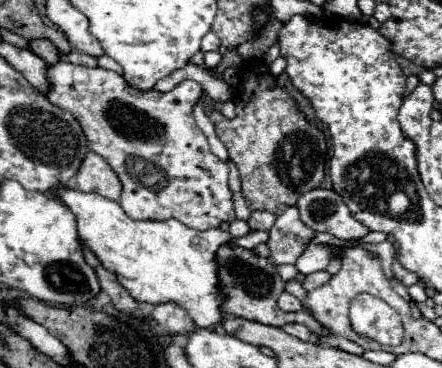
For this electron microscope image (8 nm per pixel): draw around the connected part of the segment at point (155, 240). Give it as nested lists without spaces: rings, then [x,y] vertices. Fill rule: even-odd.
[[[53,188],[51,190],[75,216],[77,216],[77,230],[81,242],[85,242],[99,258],[99,262],[117,276],[117,280],[129,290],[129,294],[143,304],[165,304],[165,302],[175,302],[181,308],[185,308],[191,316],[191,320],[205,330],[213,330],[215,326],[221,326],[225,320],[225,314],[221,306],[227,302],[227,296],[223,288],[219,286],[219,264],[215,264],[215,252],[219,246],[234,241],[238,246],[247,249],[253,249],[260,243],[267,243],[269,232],[267,231],[250,231],[244,237],[231,238],[227,230],[213,228],[213,230],[193,230],[181,224],[179,220],[165,220],[165,222],[153,222],[153,220],[133,220],[129,218],[123,208],[107,200],[99,194],[93,192],[81,192],[81,190],[71,190],[71,188]]]

